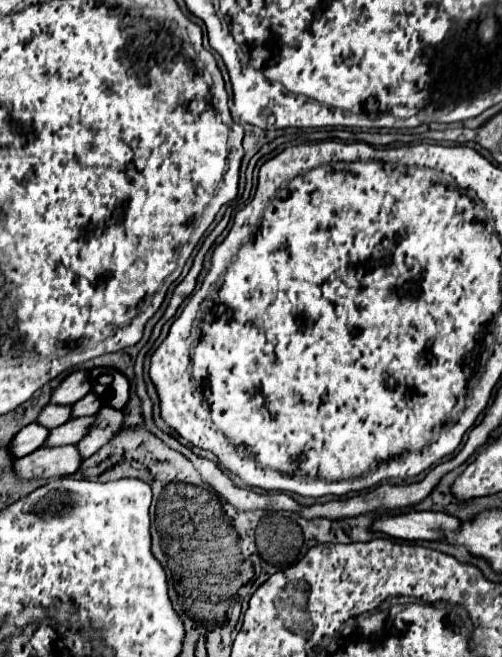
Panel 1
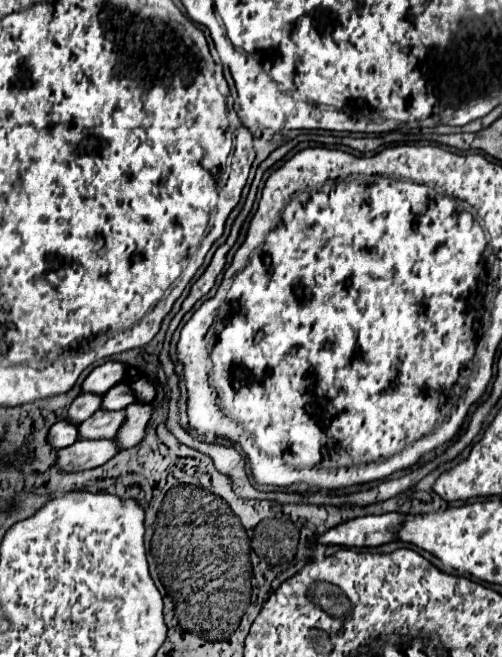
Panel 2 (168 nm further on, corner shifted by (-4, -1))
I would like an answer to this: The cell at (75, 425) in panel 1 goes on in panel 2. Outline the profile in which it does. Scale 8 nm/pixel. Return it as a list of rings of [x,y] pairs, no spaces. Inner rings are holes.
[[[94,412],[88,420],[78,424],[78,438],[114,438],[116,430],[124,422],[124,412]]]

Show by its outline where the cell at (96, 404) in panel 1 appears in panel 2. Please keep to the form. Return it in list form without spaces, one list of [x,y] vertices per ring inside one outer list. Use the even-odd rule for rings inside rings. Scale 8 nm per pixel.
[[[116,384],[112,386],[104,396],[102,396],[102,410],[122,410],[128,404],[136,402],[136,398],[132,396],[134,392],[130,388],[126,388],[124,384]]]

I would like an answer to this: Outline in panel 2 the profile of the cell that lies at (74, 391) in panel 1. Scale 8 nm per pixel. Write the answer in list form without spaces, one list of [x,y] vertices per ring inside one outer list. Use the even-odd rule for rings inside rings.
[[[106,362],[98,368],[94,368],[86,380],[82,382],[82,392],[92,392],[92,394],[104,394],[108,392],[114,384],[118,384],[126,376],[126,366],[120,362]]]

